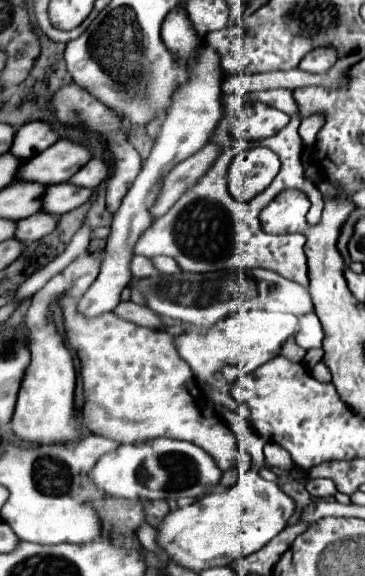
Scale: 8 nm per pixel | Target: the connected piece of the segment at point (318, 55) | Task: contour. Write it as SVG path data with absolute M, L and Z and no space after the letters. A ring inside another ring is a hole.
M312 51L312 55L306 55L298 67L308 73L326 73L334 63L334 51Z

